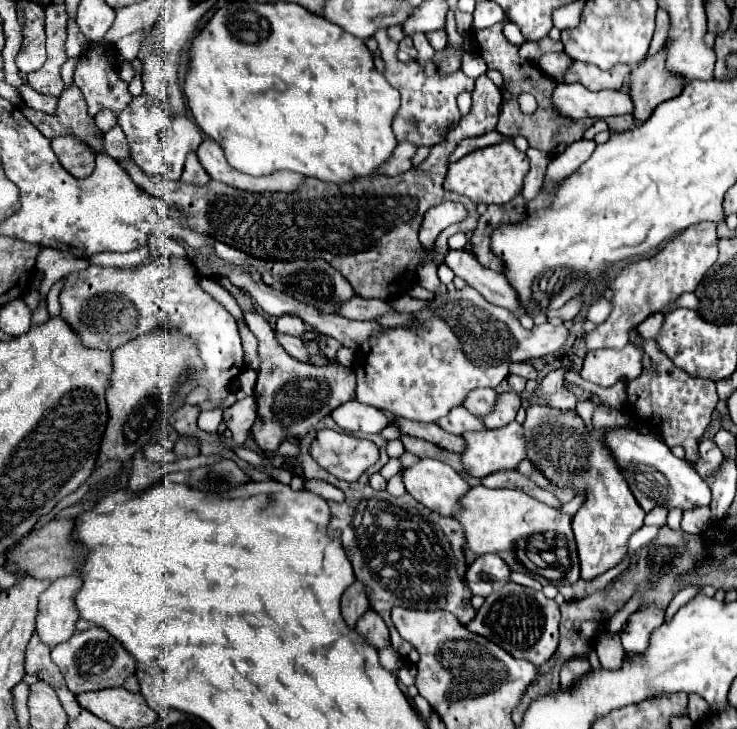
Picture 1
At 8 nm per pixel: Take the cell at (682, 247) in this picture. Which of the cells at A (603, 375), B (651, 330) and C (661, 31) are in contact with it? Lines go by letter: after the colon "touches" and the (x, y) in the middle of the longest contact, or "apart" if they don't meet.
A: touches (610, 348)
B: touches (648, 317)
C: apart

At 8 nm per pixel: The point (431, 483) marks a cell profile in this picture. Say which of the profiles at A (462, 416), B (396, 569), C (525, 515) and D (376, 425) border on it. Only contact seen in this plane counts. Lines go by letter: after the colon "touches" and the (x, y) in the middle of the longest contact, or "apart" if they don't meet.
A: apart
B: touches (428, 507)
C: touches (460, 502)
D: apart

